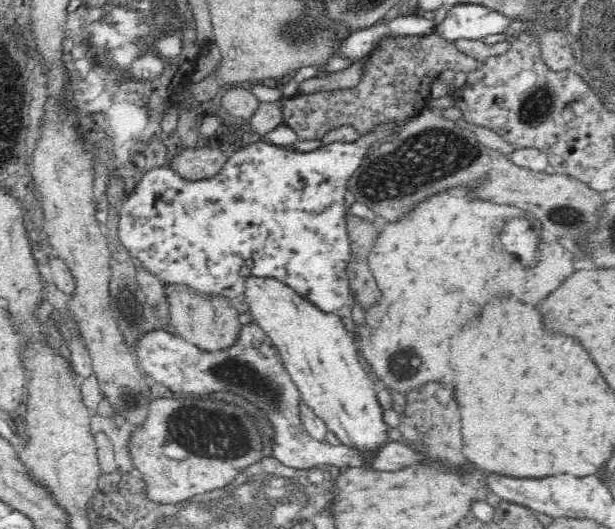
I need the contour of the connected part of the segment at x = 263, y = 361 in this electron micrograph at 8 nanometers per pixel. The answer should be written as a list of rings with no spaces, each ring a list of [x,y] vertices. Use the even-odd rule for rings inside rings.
[[[250,322],[240,329],[237,342],[230,348],[219,350],[219,352],[205,352],[197,346],[189,344],[178,335],[172,335],[167,329],[149,329],[145,331],[141,338],[135,342],[133,346],[134,354],[139,361],[140,367],[149,375],[153,383],[160,383],[167,387],[170,392],[175,394],[183,394],[185,396],[211,394],[213,392],[227,392],[237,394],[262,410],[267,420],[274,430],[273,442],[271,445],[272,456],[291,468],[307,471],[309,468],[315,468],[317,465],[330,467],[334,471],[339,471],[346,467],[362,466],[367,469],[375,469],[378,471],[392,471],[397,468],[403,468],[405,462],[415,462],[421,460],[419,454],[411,452],[407,446],[399,442],[383,442],[372,451],[363,451],[359,447],[341,444],[339,447],[328,446],[326,442],[314,440],[302,424],[299,414],[300,393],[295,384],[291,381],[288,371],[285,369],[284,363],[279,349],[272,344],[267,333],[257,323]]]

